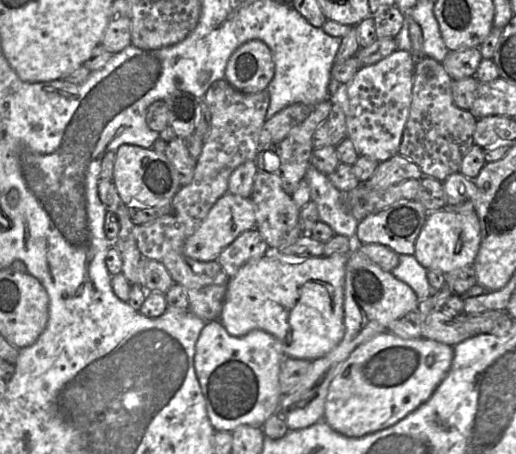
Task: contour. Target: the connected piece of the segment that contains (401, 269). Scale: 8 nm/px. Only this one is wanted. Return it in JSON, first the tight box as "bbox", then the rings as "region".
{"bbox":[391,255,435,303],"region":[[[399,255],[398,265],[391,273],[414,291],[419,303],[435,294],[427,280],[427,270],[416,260],[414,255]]]}

